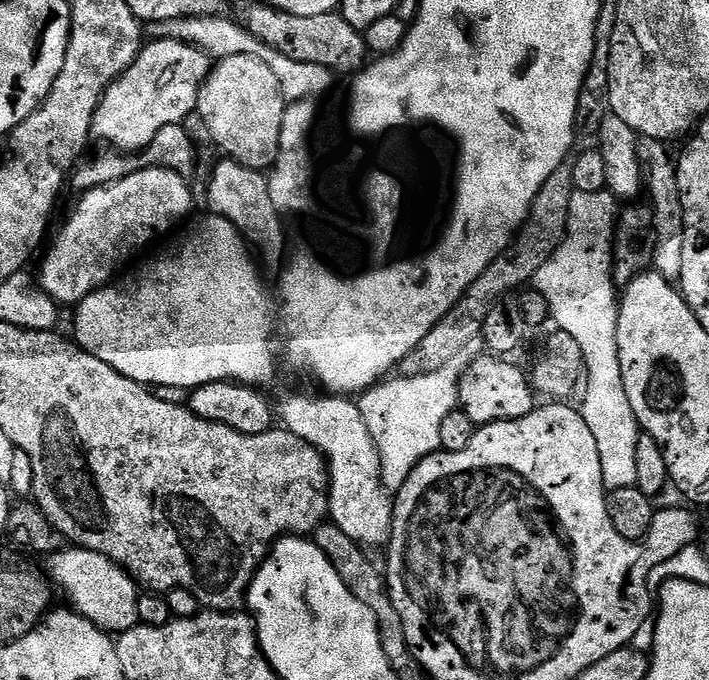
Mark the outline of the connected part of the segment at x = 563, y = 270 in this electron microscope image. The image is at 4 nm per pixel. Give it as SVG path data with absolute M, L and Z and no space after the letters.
M607 190L602 192L573 191L572 201L568 203L568 227L564 233L564 238L560 241L560 246L554 255L542 266L542 270L538 270L534 281L534 288L545 296L546 302L549 304L551 319L553 321L560 320L560 323L558 323L559 330L570 334L578 342L580 349L582 349L584 375L586 377L582 384L582 393L584 392L582 411L586 426L590 426L590 434L594 434L594 442L598 442L598 458L602 462L602 478L604 479L604 487L608 490L613 488L630 488L635 485L638 466L634 466L634 450L638 444L638 438L642 434L640 426L636 423L634 410L630 406L630 398L626 398L626 382L622 382L622 362L618 362L618 318L620 317L620 305L618 303L618 285L612 279L612 265L614 263L614 212L612 216L612 207L617 204L617 198Z

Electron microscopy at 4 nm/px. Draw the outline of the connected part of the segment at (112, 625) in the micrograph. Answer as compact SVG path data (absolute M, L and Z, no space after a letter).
M68 546L61 551L51 553L47 560L47 579L59 591L60 588L64 591L65 598L72 603L69 604L71 611L109 634L122 633L137 623L138 585L119 564L94 550L75 546Z

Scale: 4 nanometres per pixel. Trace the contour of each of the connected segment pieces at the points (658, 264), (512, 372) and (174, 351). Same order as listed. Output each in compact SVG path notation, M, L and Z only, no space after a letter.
M645 136L637 139L637 158L646 173L646 194L652 199L650 211L656 235L656 249L652 255L655 271L661 272L667 280L679 281L682 274L682 246L686 238L686 222L682 210L682 194L678 190L677 161L667 152L665 141L651 140Z
M493 354L483 355L468 369L465 367L460 378L458 404L466 418L470 418L470 422L478 426L526 418L526 414L530 414L538 404L531 383L526 382L525 377L523 380L522 377L516 376L516 368L511 364L511 359Z
M207 214L173 248L168 248L160 256L160 265L149 272L140 272L125 288L117 286L105 286L96 292L89 294L86 299L80 301L76 312L76 336L75 343L79 344L85 352L94 354L106 362L106 366L114 366L118 374L130 378L134 382L145 386L157 386L165 384L168 388L184 388L191 390L199 384L214 382L215 380L235 380L242 384L253 386L265 386L276 376L276 355L280 352L280 344L276 341L276 304L256 269L257 261L254 259L253 249L250 247L244 235L226 218L215 214Z

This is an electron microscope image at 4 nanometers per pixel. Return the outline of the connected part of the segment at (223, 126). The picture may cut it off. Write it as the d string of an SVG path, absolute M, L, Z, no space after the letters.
M238 54L211 65L200 88L198 117L225 157L248 168L268 170L279 156L279 138L286 101L274 71L262 58Z

